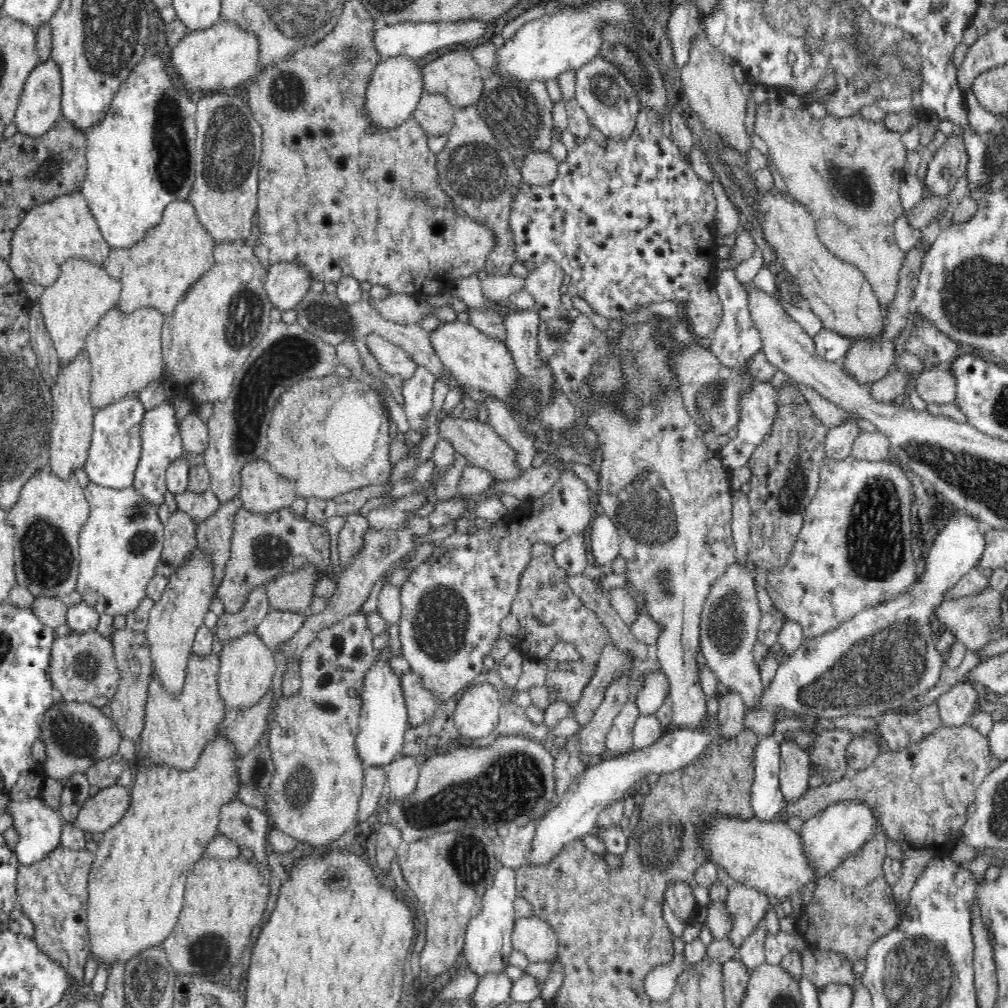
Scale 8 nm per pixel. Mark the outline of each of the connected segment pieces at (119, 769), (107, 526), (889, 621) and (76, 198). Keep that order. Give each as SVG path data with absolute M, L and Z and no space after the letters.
M110 757L103 758L89 766L86 778L90 786L98 786L100 789L116 785L129 787L132 784L128 766L113 764Z
M90 481L83 493L90 514L78 533L79 567L75 590L99 615L126 616L146 597L146 585L156 575L165 526L158 516L157 504L138 492L134 484L117 489Z
M960 509L950 514L946 526L939 530L932 542L923 564L923 571L915 581L892 600L871 605L856 613L838 628L822 633L814 639L800 643L787 661L784 661L769 685L765 685L759 700L747 706L743 713L743 730L753 732L759 738L772 735L779 711L797 712L816 719L838 716L869 716L877 719L880 714L892 708L910 704L915 697L925 694L938 682L946 656L936 649L937 641L932 638L932 610L940 606L950 588L971 568L978 565L984 552L984 534L976 524L976 518Z
M72 190L24 213L11 235L10 254L6 259L16 280L38 283L46 288L57 279L59 268L67 258L83 257L104 264L110 249L90 212L86 197L81 190Z

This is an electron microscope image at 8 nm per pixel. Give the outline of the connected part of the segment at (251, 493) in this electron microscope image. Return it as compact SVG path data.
M262 458L248 462L241 479L238 495L250 512L278 512L297 499L295 482L274 471Z

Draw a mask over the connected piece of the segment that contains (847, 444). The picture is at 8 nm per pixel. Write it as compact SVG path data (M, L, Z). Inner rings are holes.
M853 414L854 420L846 420L844 426L834 425L828 429L825 437L825 457L831 460L844 460L850 456L854 440L859 436L861 430L855 428L861 418Z

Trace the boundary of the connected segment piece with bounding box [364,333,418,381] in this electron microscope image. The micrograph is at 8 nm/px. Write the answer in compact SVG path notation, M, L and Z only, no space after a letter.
M370 333L365 339L368 350L379 362L380 368L390 374L399 376L402 381L410 379L418 364L400 345L396 345L378 333Z

